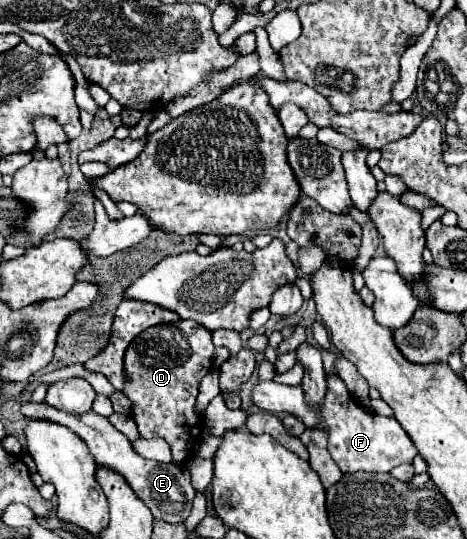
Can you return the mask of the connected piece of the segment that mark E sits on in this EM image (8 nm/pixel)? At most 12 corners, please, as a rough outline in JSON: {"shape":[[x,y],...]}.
{"shape":[[23,403],[69,427],[119,473],[155,519],[183,523],[195,489],[185,465],[141,457],[107,417]]}

